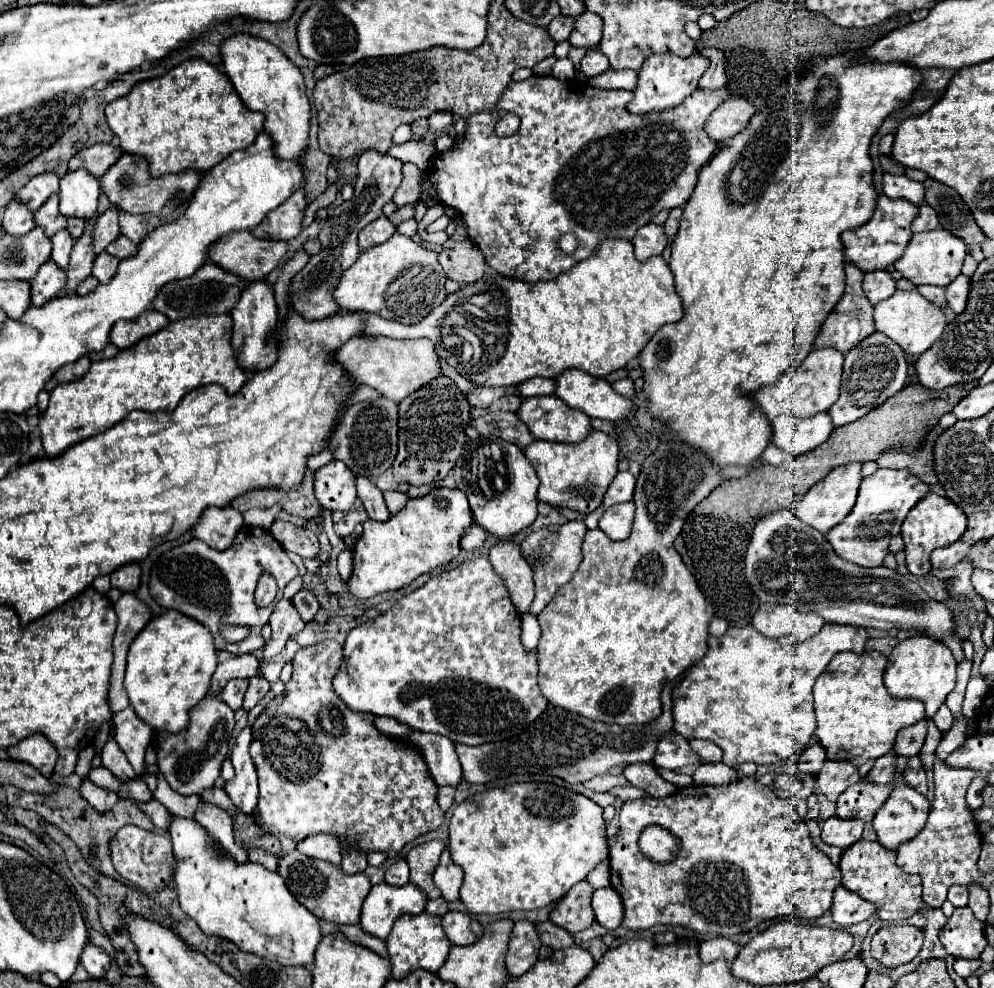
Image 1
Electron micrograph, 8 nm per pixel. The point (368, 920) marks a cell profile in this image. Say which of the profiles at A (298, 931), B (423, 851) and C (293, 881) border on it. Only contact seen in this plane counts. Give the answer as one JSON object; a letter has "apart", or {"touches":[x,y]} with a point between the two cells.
{"A":"apart","B":{"touches":[420,889]},"C":{"touches":[362,904]}}

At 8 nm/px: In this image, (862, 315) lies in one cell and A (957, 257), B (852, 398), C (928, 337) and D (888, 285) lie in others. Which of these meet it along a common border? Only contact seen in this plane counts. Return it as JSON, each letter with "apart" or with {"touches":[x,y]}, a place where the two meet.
{"A":"apart","B":{"touches":[858,342]},"C":{"touches":[874,318]},"D":{"touches":[868,299]}}

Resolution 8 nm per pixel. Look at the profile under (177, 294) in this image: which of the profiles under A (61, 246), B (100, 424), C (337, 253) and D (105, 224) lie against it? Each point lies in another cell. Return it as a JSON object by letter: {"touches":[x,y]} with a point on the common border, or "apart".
{"A":"apart","B":{"touches":[200,316]},"C":"apart","D":"apart"}

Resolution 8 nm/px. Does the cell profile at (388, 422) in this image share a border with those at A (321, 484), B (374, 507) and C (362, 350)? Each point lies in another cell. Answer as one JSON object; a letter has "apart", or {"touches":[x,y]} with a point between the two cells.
{"A":{"touches":[346,466]},"B":{"touches":[363,476]},"C":{"touches":[389,398]}}

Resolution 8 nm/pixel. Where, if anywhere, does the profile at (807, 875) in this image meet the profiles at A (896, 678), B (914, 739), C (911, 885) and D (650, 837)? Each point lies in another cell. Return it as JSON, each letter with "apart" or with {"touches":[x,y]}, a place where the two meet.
{"A":"apart","B":"apart","C":{"touches":[840,874]},"D":{"touches":[670,833]}}

